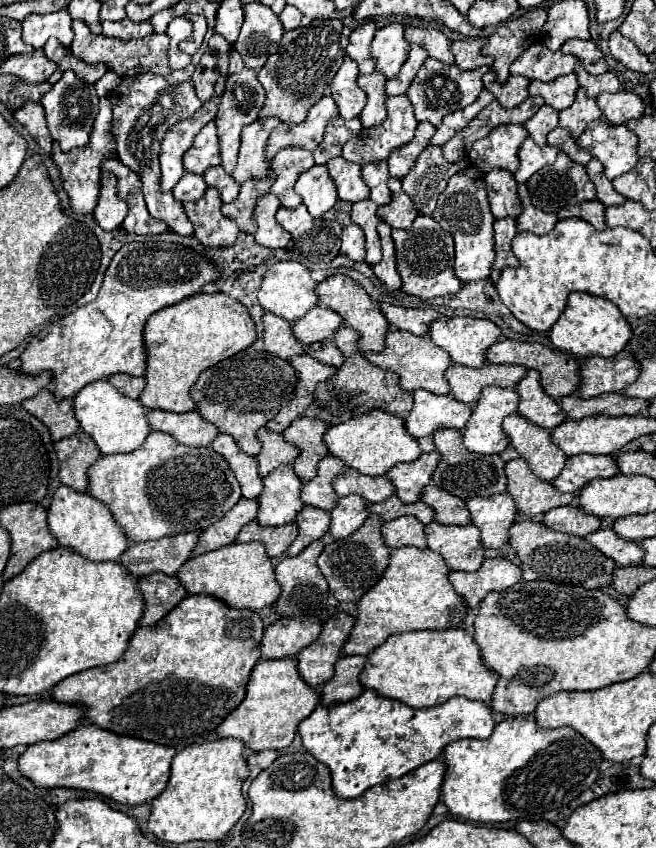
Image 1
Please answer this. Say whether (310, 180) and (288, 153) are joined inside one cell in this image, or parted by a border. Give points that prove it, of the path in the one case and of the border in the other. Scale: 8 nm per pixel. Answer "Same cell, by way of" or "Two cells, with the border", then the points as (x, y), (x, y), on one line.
Two cells, with the border (302, 202), (302, 197), (295, 191), (295, 183), (301, 176), (301, 173), (308, 171), (316, 164)

